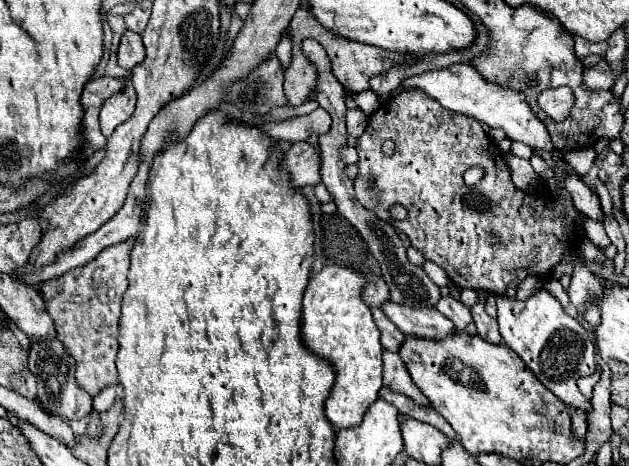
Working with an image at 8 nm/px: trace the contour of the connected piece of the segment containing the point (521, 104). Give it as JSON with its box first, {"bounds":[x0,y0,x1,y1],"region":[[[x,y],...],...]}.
{"bounds":[401,63,553,151],"region":[[[457,63],[439,71],[425,71],[421,75],[413,75],[401,81],[403,89],[421,89],[427,97],[435,99],[437,103],[441,103],[441,107],[459,113],[459,115],[467,115],[473,117],[475,121],[479,121],[485,127],[499,127],[507,133],[507,137],[511,141],[521,141],[527,143],[529,147],[539,147],[539,149],[547,149],[553,151],[551,147],[551,139],[547,135],[545,125],[531,113],[527,99],[523,93],[515,93],[515,91],[507,91],[503,87],[497,87],[495,83],[485,81],[471,65],[465,63]]]}

